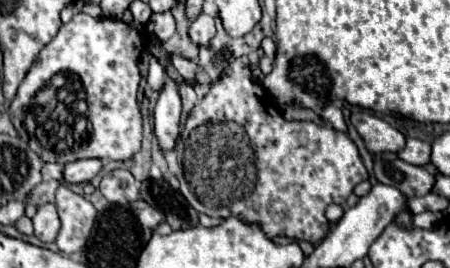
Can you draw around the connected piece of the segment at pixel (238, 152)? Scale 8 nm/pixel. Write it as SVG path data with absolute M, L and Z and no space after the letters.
M239 57L235 59L229 69L223 73L223 77L211 85L209 93L189 111L189 117L187 117L187 123L185 123L185 129L181 131L181 141L185 145L185 151L183 151L183 159L181 159L181 193L183 197L189 201L189 205L197 211L197 213L205 213L209 217L219 217L219 219L225 219L225 217L231 217L231 215L241 215L245 221L249 223L261 223L263 231L267 237L275 237L275 235L285 235L289 239L303 239L303 241L309 241L313 245L321 243L323 237L327 235L329 231L329 221L325 219L325 209L327 205L331 203L337 203L337 205L345 205L347 197L353 193L353 187L361 181L367 179L367 169L359 157L359 151L357 151L357 145L351 141L351 137L343 131L335 131L333 127L329 125L317 125L317 123L305 123L305 121L287 121L283 119L277 111L273 111L273 105L267 101L267 95L265 95L265 89L251 79L251 69L249 69L249 59L247 57Z

